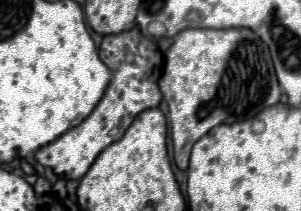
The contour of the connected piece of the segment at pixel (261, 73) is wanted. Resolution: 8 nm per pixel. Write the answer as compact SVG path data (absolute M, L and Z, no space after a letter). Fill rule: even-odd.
M185 28L175 36L175 42L164 56L165 66L159 79L159 88L163 95L160 108L167 122L171 123L174 161L181 170L187 170L189 166L189 150L193 142L197 142L197 138L207 134L213 126L223 122L239 122L253 118L263 108L277 104L281 98L281 88L273 70L269 48L249 28L227 28L227 30Z

